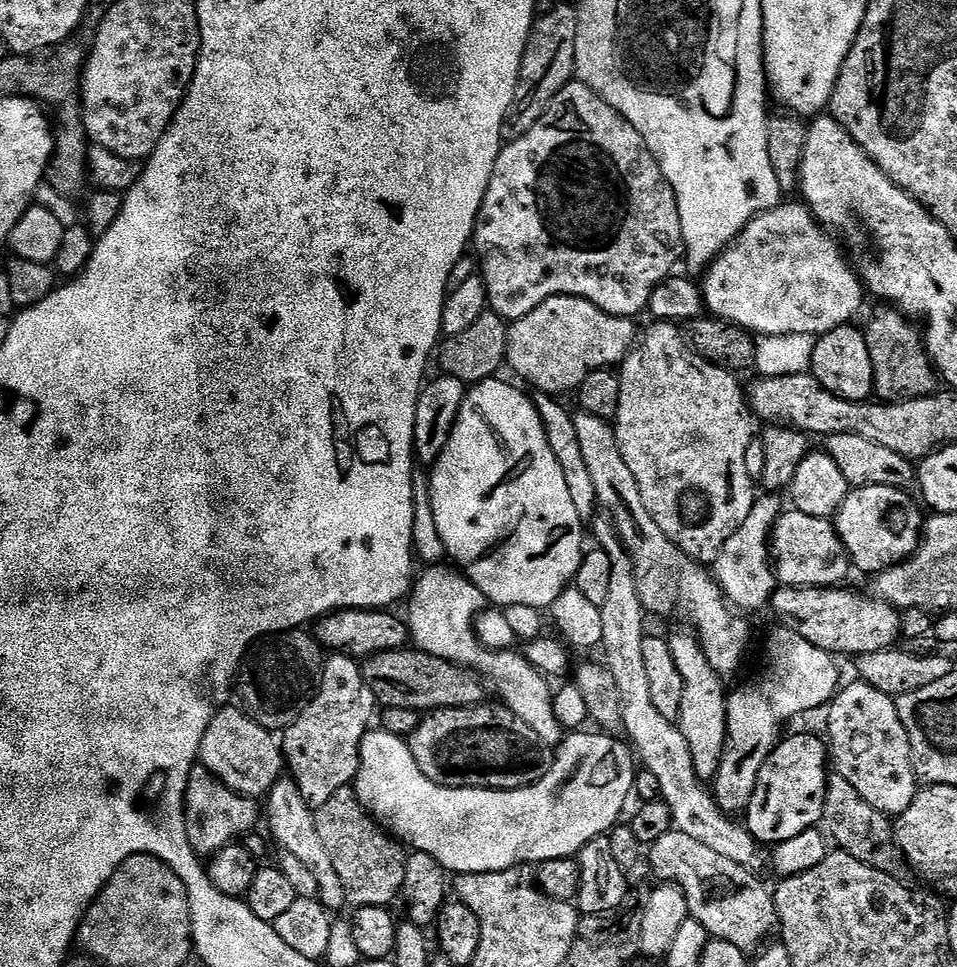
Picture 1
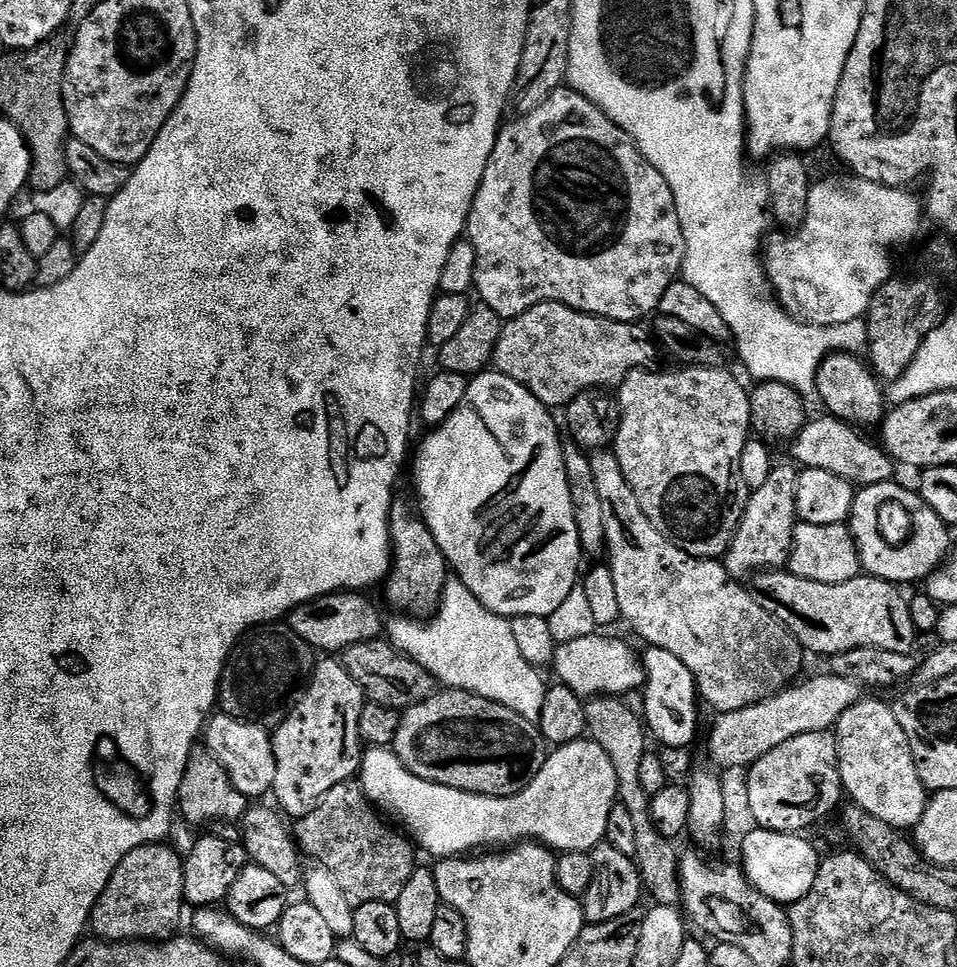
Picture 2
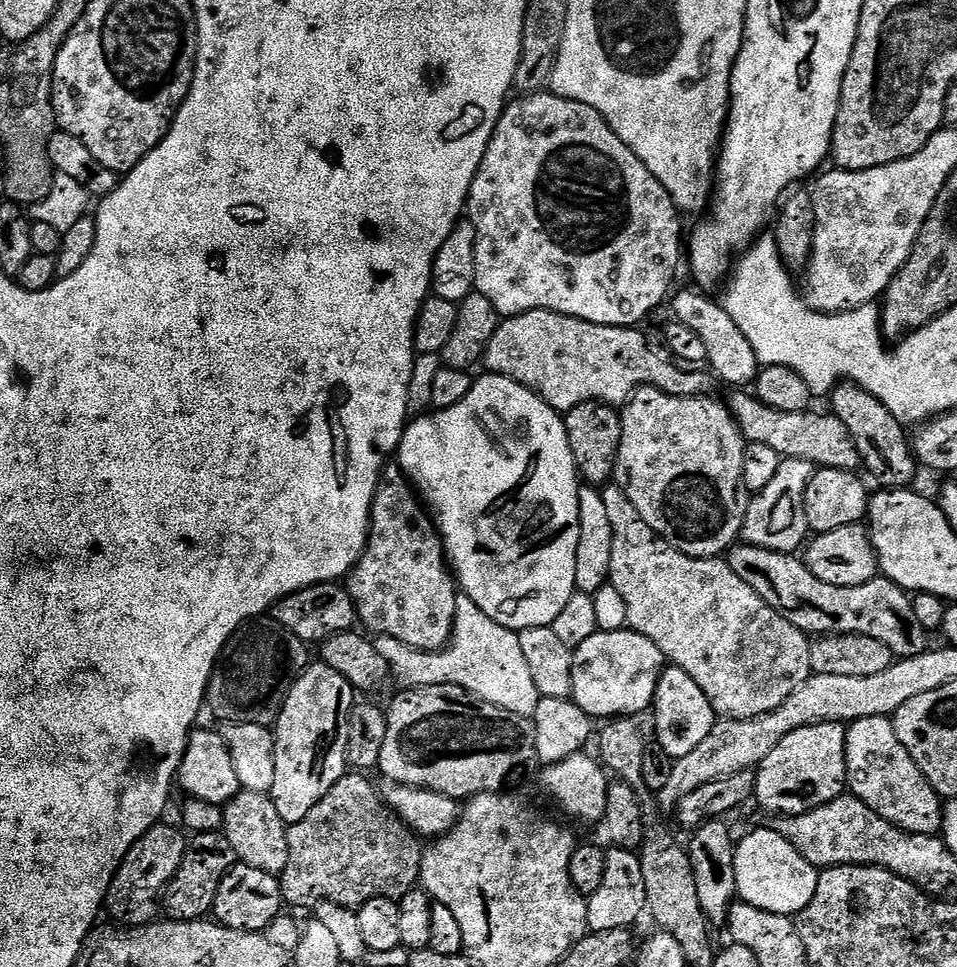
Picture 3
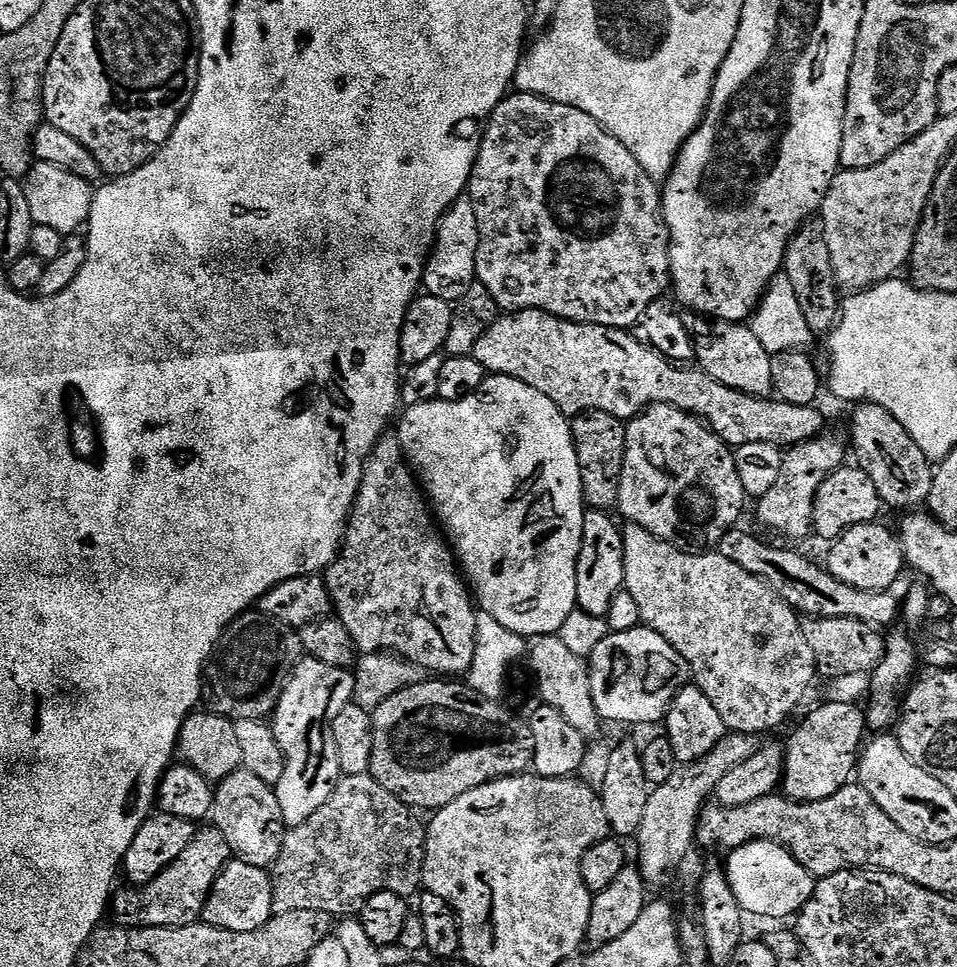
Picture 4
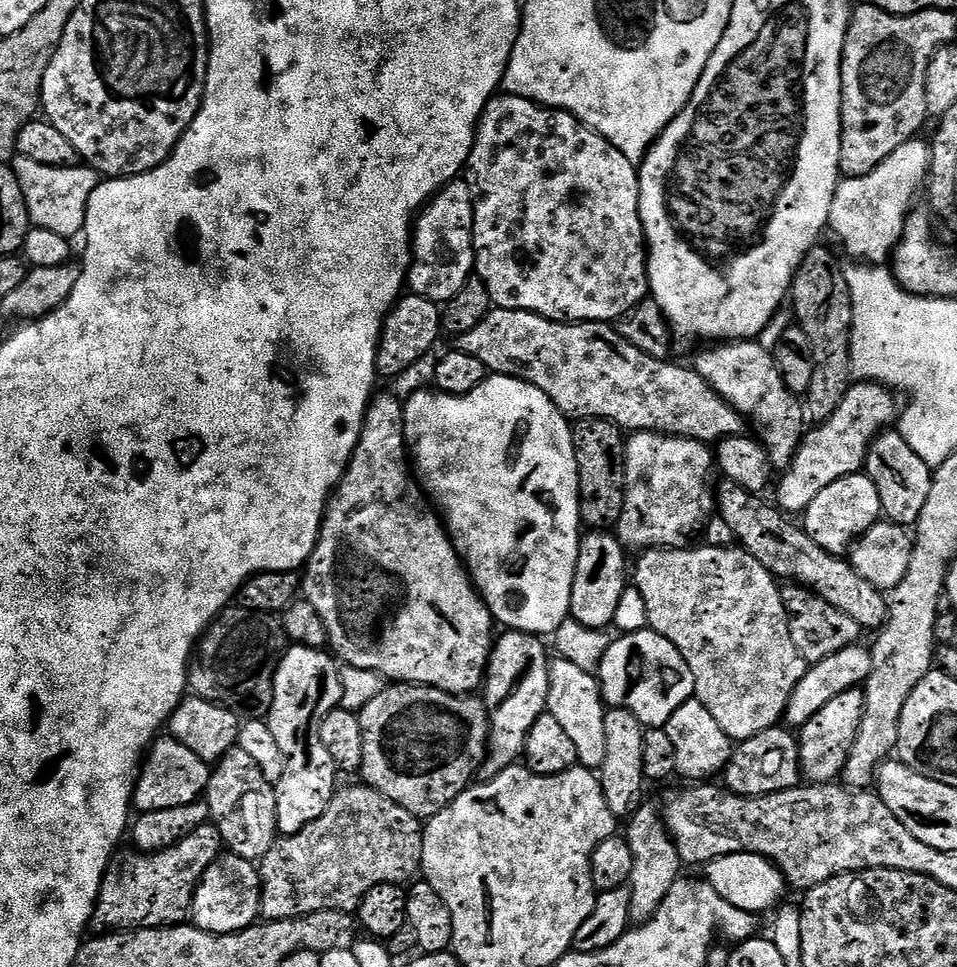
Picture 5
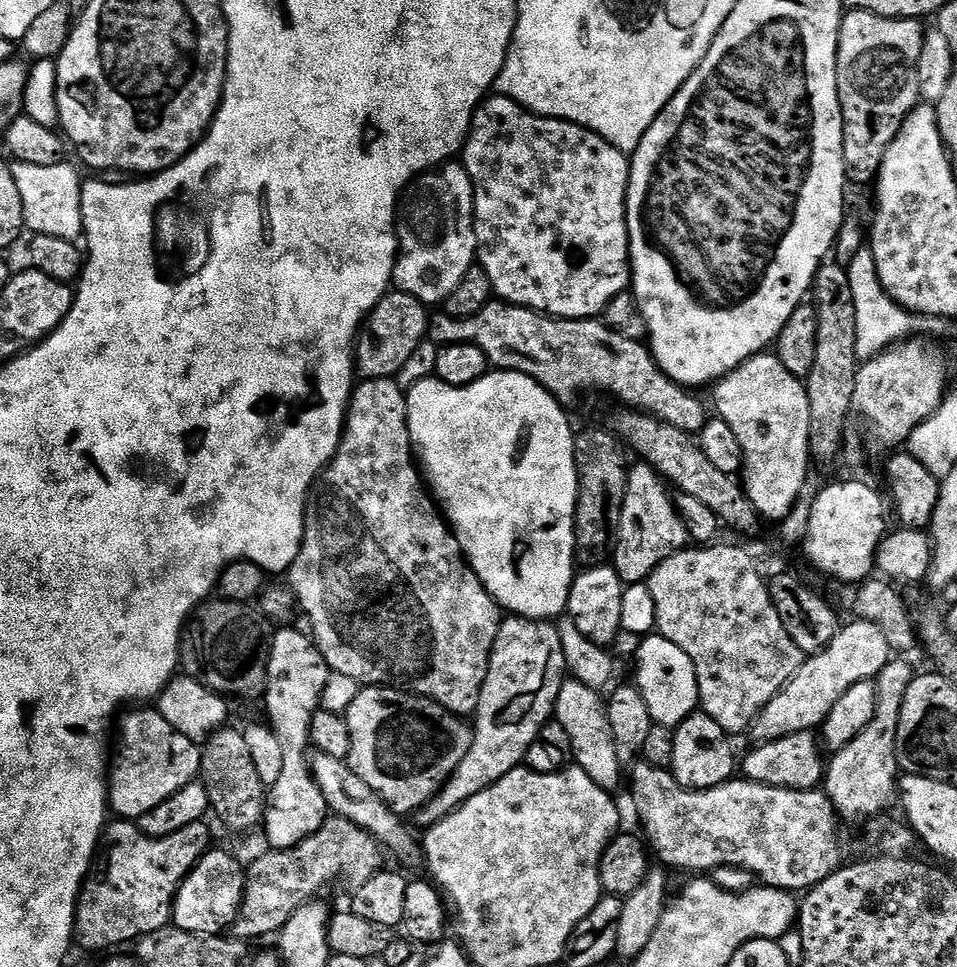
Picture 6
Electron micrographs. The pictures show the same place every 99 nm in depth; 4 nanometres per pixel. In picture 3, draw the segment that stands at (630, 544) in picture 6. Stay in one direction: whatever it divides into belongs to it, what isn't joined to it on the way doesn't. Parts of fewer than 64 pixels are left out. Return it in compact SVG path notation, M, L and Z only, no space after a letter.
M637 388L632 393L627 404L623 405L620 412L620 421L622 422L622 438L618 446L618 454L616 455L616 472L622 474L628 481L622 484L624 492L630 498L630 502L634 502L634 510L638 510L638 514L642 514L642 522L646 522L646 526L650 526L650 530L654 530L666 542L670 542L670 546L674 546L682 554L693 556L699 560L711 560L720 558L728 552L732 545L741 539L740 531L744 525L745 505L740 504L740 492L742 493L742 485L744 482L744 452L746 441L744 435L741 434L740 428L736 425L731 411L725 403L711 400L711 395L702 396L671 396L657 388Z

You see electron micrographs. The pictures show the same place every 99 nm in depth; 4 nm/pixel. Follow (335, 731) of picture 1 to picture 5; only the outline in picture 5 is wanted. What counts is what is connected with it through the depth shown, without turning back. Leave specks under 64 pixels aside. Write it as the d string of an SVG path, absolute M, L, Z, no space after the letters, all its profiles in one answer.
M301 644L285 651L272 680L272 709L266 717L284 755L284 773L274 784L276 831L281 837L298 834L298 830L314 822L314 818L322 818L337 791L338 769L326 746L322 746L319 726L323 712L341 707L343 699L340 668L327 651Z

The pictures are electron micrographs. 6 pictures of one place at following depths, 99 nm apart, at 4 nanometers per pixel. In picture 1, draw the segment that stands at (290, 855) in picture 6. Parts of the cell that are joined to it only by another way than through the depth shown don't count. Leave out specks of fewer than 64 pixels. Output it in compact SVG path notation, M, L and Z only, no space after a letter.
M352 786L338 790L338 794L334 794L326 806L315 809L314 815L318 838L326 842L330 862L334 862L338 878L342 878L345 901L356 908L388 908L391 900L395 896L397 899L404 891L408 861L405 845L389 835L368 815L368 810L360 805L356 789Z

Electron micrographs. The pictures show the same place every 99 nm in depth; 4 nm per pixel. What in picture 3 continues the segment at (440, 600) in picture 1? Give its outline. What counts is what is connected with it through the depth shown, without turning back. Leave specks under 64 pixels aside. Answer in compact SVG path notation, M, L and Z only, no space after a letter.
M460 594L456 598L456 617L452 638L447 648L438 652L423 652L398 642L398 638L376 636L378 654L386 660L391 679L400 683L401 689L422 686L462 686L478 698L494 706L502 706L519 716L531 717L538 710L541 694L534 686L534 677L522 654L520 633L506 626L498 626L494 618L482 614L470 597Z

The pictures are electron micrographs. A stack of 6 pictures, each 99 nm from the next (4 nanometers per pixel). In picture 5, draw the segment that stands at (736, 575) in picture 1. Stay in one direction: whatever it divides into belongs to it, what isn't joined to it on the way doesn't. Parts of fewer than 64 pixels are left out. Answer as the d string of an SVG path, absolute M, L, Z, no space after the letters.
M856 382L826 421L817 423L813 430L805 431L792 465L783 473L776 488L775 503L785 514L802 514L826 490L826 486L847 476L857 475L867 465L868 448L881 432L891 429L898 420L897 397L883 384Z

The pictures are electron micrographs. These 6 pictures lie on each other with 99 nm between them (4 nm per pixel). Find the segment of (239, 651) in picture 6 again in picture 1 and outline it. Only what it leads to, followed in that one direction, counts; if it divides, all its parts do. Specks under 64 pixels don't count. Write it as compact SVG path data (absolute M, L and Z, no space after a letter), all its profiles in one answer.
M293 630L265 636L249 648L240 663L234 681L234 700L240 711L254 718L258 726L269 730L288 728L313 695L326 656L320 641L306 633Z

